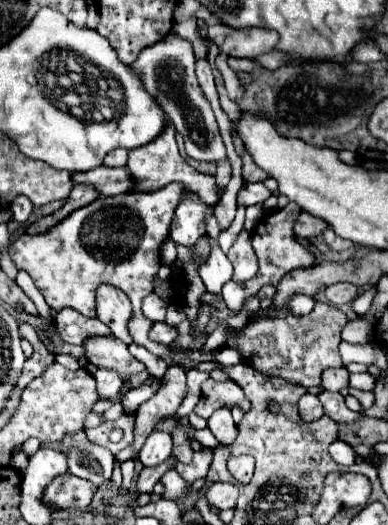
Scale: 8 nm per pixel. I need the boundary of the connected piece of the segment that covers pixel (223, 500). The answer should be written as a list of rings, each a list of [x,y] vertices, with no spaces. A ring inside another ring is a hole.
[[[215,483],[207,491],[207,501],[219,509],[233,509],[239,499],[239,489],[233,483]]]

